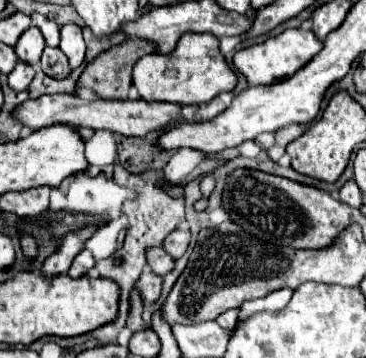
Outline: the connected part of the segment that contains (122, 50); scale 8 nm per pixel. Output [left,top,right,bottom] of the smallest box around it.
[78,39,156,99]

